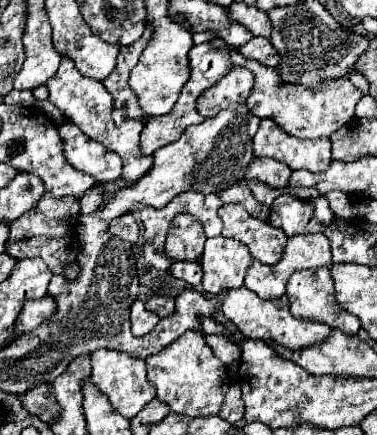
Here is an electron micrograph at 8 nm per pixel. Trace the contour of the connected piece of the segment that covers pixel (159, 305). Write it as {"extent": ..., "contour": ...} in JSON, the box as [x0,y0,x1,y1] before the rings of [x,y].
{"extent":[146,294,174,318],"contour":[[[166,294],[164,296],[154,296],[146,302],[146,306],[148,306],[148,310],[156,312],[160,318],[166,318],[174,312],[174,298],[166,296]]]}

